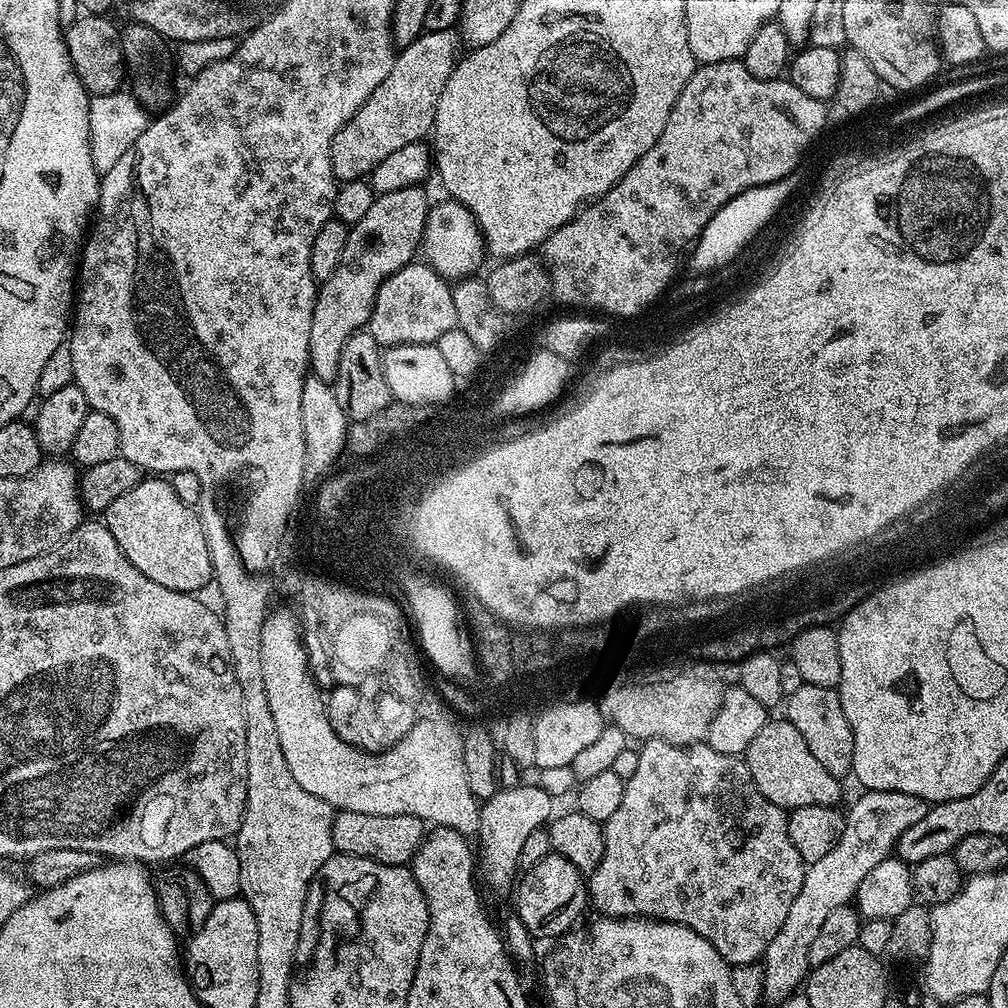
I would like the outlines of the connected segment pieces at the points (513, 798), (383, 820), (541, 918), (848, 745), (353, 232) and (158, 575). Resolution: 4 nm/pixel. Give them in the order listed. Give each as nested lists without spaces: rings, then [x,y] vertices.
[[[521,782],[513,788],[500,788],[481,803],[478,858],[483,877],[485,874],[492,887],[513,887],[514,877],[520,868],[522,845],[526,843],[526,838],[530,838],[530,834],[534,834],[534,830],[545,827],[553,819],[552,804],[554,797],[536,782]]]
[[[337,811],[332,817],[332,847],[346,856],[361,856],[383,864],[411,865],[426,835],[425,821],[410,814],[354,814]]]
[[[549,854],[538,861],[533,868],[527,869],[523,875],[519,877],[514,888],[514,893],[516,892],[514,914],[519,917],[533,938],[563,936],[579,921],[576,919],[583,914],[584,907],[586,909],[589,907],[590,897],[585,873],[579,872],[574,862],[570,862],[564,856]]]
[[[803,683],[800,689],[787,697],[787,704],[786,718],[795,726],[798,734],[806,738],[806,744],[815,758],[822,762],[830,774],[839,778],[847,777],[854,762],[854,734],[850,730],[850,722],[846,722],[846,714],[842,712],[839,691]]]
[[[406,186],[390,194],[379,194],[370,206],[366,218],[349,227],[346,250],[342,250],[342,262],[338,262],[334,274],[330,274],[330,278],[319,285],[314,322],[310,322],[308,361],[311,371],[318,378],[335,381],[338,358],[342,358],[342,346],[346,346],[346,338],[367,325],[382,282],[390,274],[402,270],[402,266],[417,259],[424,242],[430,207],[430,199],[428,200],[424,190],[420,186]]]
[[[141,479],[134,490],[114,498],[106,509],[106,523],[122,554],[158,586],[196,594],[213,583],[212,559],[197,509],[182,502],[167,479]]]

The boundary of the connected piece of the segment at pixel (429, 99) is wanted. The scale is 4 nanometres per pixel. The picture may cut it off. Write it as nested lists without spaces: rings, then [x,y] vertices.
[[[438,30],[423,31],[410,46],[399,49],[390,74],[382,78],[378,90],[362,102],[354,118],[350,118],[334,138],[332,169],[337,181],[365,179],[374,166],[394,154],[394,150],[402,150],[407,144],[419,144],[431,133],[438,98],[442,98],[442,90],[446,90],[446,82],[456,69],[460,48],[459,31]]]

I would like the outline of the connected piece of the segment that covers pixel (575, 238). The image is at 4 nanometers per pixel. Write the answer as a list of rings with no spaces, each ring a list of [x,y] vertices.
[[[743,59],[700,64],[695,74],[690,78],[690,82],[686,82],[686,86],[682,86],[682,94],[678,94],[678,102],[674,102],[674,110],[670,110],[670,118],[666,118],[666,130],[662,130],[658,142],[654,142],[654,146],[650,146],[650,150],[646,150],[646,154],[642,154],[642,158],[638,158],[638,162],[634,162],[630,171],[605,196],[591,201],[570,221],[568,228],[564,228],[563,232],[557,233],[552,237],[552,240],[549,240],[548,259],[553,261],[556,268],[556,292],[564,300],[585,301],[588,304],[611,308],[615,312],[635,312],[646,302],[651,306],[655,305],[656,299],[667,290],[668,283],[675,278],[676,271],[682,268],[682,261],[685,259],[686,253],[702,234],[706,222],[710,222],[710,218],[714,218],[714,214],[718,214],[718,210],[722,206],[726,206],[726,202],[730,202],[730,198],[738,198],[738,194],[742,194],[754,186],[766,186],[770,182],[778,182],[783,176],[794,171],[796,163],[801,157],[800,149],[804,148],[804,144],[808,144],[812,133],[816,132],[820,126],[823,119],[824,103],[823,100],[810,98],[810,94],[802,94],[802,90],[798,90],[798,86],[794,86],[792,81],[787,78],[778,80],[754,78],[754,74],[750,74],[750,70],[746,70]]]

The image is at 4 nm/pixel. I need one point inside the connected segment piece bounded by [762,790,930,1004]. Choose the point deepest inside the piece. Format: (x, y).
(872, 826)

